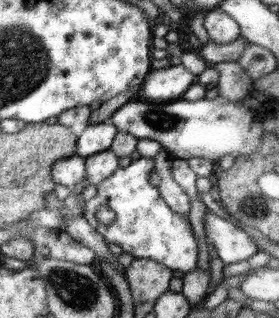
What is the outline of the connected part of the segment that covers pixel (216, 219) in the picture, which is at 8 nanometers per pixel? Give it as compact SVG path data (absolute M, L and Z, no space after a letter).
M206 208L203 224L205 235L208 236L219 259L225 265L244 261L260 249L258 244L242 228L216 215L209 208Z

